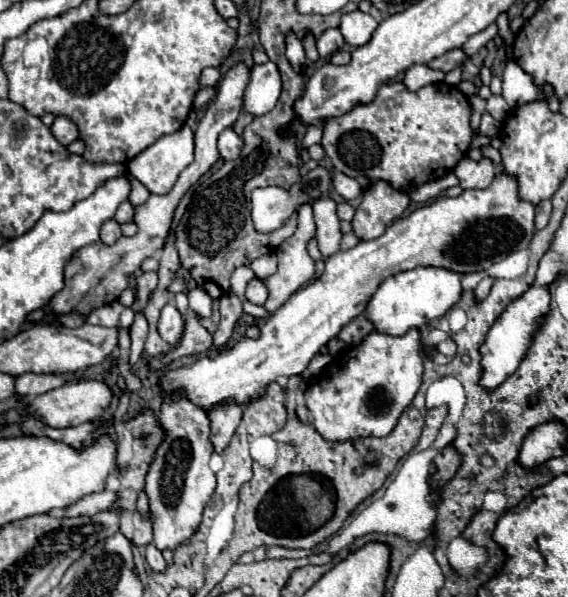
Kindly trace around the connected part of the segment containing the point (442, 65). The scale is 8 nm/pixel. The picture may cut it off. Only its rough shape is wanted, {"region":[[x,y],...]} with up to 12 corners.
{"region":[[460,48],[430,60],[434,70],[450,72],[466,60]]}

